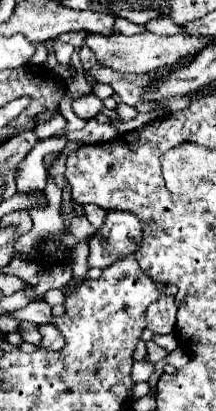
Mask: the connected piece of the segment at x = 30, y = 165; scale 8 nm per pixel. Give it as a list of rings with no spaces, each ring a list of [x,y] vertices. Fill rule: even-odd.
[[[49,137],[49,139],[39,139],[33,147],[33,151],[27,153],[27,157],[19,163],[17,167],[17,191],[25,193],[31,189],[45,189],[45,181],[47,181],[47,173],[43,167],[43,157],[51,151],[63,151],[63,147],[67,145],[65,137]]]

